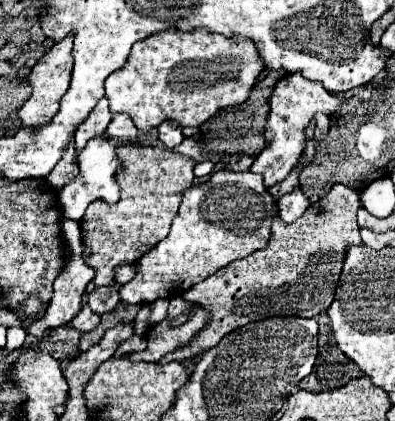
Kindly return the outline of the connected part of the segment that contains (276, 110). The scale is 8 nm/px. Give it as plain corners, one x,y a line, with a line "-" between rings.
286,74
278,80
278,84
272,90
272,96
268,100
270,112
266,118
266,128
264,128
264,138
268,138
264,150
254,158
254,164
250,166
250,172
258,172
264,176
266,188
282,182
290,170
298,164
298,158
302,156
304,150
304,140
306,140
306,128
312,122
314,114
334,114
338,112
340,104
344,100
330,94
320,82
308,80
302,74

